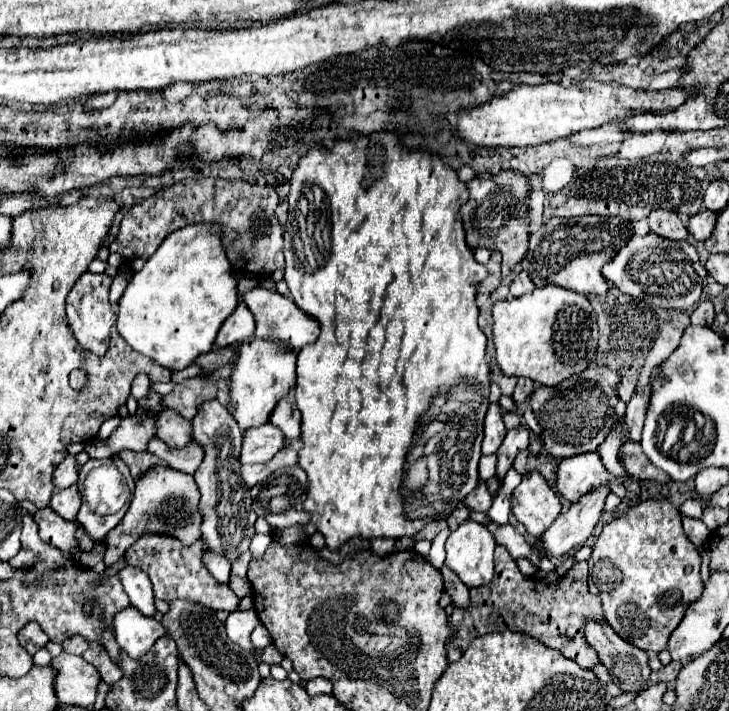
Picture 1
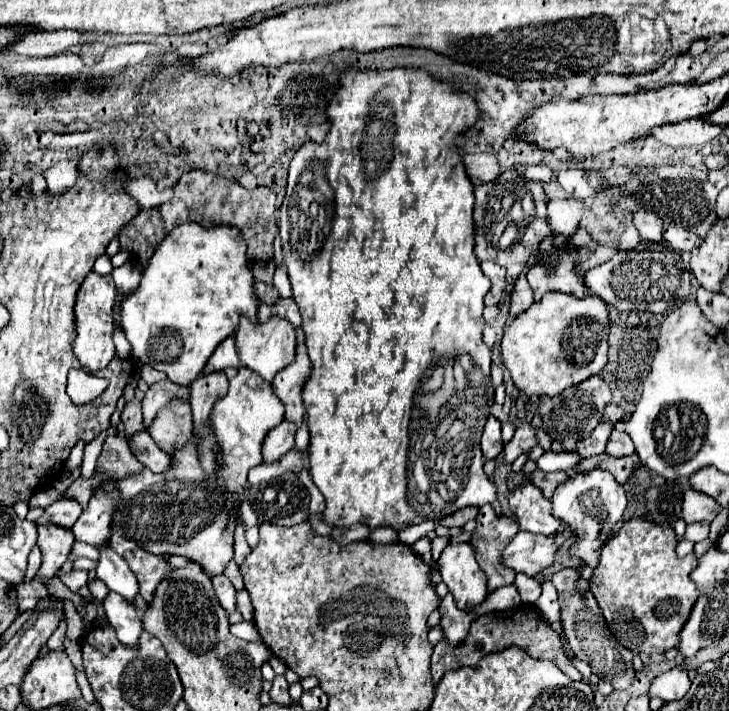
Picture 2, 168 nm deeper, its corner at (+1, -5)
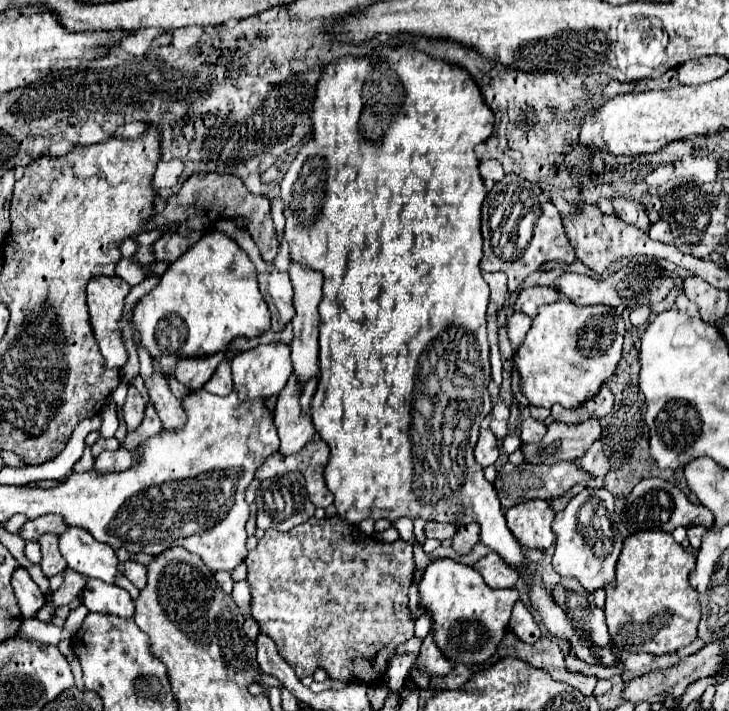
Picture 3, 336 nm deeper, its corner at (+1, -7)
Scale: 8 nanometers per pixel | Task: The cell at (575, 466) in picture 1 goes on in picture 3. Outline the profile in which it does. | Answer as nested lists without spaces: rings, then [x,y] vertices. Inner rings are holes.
[[[587,487],[579,495],[575,495],[561,515],[555,515],[553,531],[557,535],[553,569],[561,577],[575,577],[587,591],[595,591],[613,583],[615,566],[621,551],[621,535],[613,531],[615,519],[615,497],[607,489],[591,489]]]

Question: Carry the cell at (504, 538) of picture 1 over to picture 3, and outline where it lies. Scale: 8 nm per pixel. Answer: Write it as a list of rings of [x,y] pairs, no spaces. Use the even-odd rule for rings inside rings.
[[[561,579],[555,585],[553,601],[569,615],[569,619],[573,619],[573,623],[577,623],[577,627],[585,627],[593,635],[593,643],[599,647],[613,647],[603,609],[593,605],[593,595],[589,595],[577,579]]]

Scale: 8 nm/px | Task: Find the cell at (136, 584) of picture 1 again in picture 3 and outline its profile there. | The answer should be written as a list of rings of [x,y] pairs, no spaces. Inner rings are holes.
[[[69,527],[59,537],[59,549],[69,569],[105,583],[117,581],[119,559],[115,549],[93,539],[85,529]]]

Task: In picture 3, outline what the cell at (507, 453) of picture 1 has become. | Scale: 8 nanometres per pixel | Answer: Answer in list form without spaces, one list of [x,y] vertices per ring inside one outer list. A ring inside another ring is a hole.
[[[527,417],[521,423],[521,441],[523,443],[541,443],[541,439],[545,437],[545,431],[547,431],[547,427],[541,421]]]

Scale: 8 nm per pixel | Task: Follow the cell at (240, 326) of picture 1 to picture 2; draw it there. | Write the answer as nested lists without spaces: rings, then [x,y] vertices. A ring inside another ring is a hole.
[[[233,335],[227,337],[217,349],[215,353],[211,355],[211,359],[207,361],[205,369],[203,369],[203,375],[209,375],[213,371],[223,371],[227,367],[239,367],[239,361],[237,361],[237,349],[233,345]]]

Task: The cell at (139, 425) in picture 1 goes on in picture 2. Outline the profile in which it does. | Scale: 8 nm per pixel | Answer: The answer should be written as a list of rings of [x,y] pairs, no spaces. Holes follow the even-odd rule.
[[[135,397],[133,401],[125,403],[125,409],[121,413],[121,421],[125,425],[127,437],[131,437],[137,431],[143,431],[143,415],[141,415],[141,401]]]

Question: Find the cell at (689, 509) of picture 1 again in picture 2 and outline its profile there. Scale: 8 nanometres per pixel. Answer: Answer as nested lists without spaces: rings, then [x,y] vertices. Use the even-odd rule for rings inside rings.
[[[705,521],[689,525],[687,531],[685,531],[685,539],[693,541],[693,543],[699,543],[699,541],[703,541],[707,537],[709,537],[709,523],[705,523]]]

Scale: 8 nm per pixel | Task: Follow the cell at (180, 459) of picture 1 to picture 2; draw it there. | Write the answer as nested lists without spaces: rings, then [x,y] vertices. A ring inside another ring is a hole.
[[[141,431],[141,433],[135,433],[133,437],[129,437],[129,447],[131,447],[131,453],[137,457],[137,461],[141,461],[153,473],[161,473],[161,471],[169,469],[169,465],[171,465],[169,455],[151,441],[147,431]]]

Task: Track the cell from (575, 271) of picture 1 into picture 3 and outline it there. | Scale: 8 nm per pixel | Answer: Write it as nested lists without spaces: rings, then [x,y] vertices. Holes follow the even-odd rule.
[[[533,285],[533,287],[523,287],[519,293],[519,299],[515,303],[515,311],[527,313],[529,317],[537,315],[537,309],[545,303],[555,303],[559,301],[561,293],[555,287],[543,287],[543,285]]]

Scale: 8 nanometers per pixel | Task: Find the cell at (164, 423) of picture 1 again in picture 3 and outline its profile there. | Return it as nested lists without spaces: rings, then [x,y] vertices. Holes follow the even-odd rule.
[[[155,369],[155,375],[151,381],[145,381],[149,389],[149,401],[155,405],[159,419],[163,421],[165,431],[179,431],[185,425],[185,409],[181,407],[181,401],[173,397],[169,391],[169,385],[159,369]]]

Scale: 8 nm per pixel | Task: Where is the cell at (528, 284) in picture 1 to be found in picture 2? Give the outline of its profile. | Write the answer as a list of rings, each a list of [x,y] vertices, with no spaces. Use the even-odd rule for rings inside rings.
[[[521,275],[515,283],[513,293],[511,293],[511,309],[509,309],[511,319],[515,319],[523,311],[527,311],[531,305],[533,305],[533,293],[529,289],[529,283],[525,281],[525,275]]]

